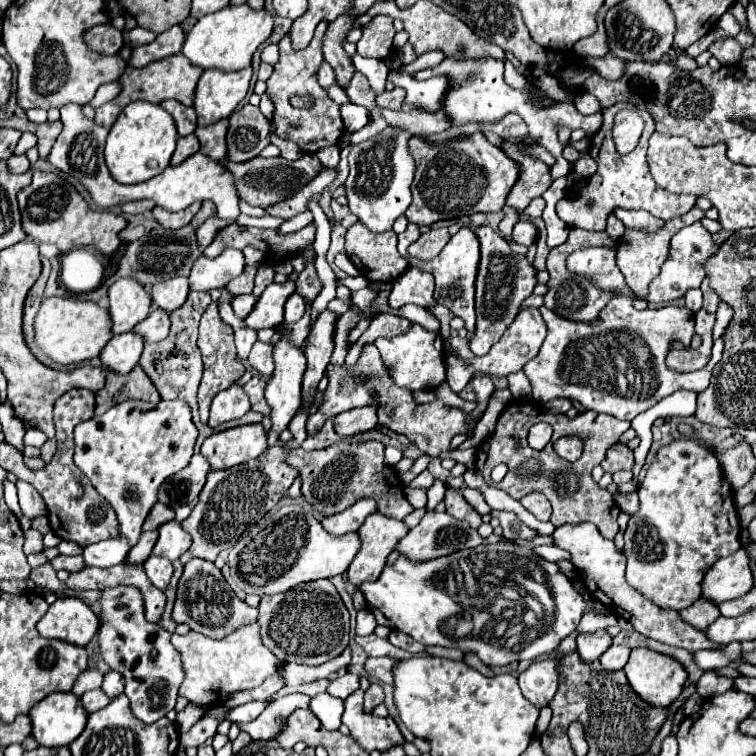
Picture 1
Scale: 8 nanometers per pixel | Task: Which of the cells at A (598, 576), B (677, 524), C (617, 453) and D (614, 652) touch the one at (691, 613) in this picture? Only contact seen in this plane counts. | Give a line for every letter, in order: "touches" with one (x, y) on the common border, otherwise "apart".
A: touches (690, 623)
B: touches (690, 605)
C: apart
D: apart

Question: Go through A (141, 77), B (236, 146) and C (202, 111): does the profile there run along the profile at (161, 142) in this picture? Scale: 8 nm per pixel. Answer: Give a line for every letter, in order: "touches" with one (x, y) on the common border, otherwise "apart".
A: touches (130, 103)
B: apart
C: apart

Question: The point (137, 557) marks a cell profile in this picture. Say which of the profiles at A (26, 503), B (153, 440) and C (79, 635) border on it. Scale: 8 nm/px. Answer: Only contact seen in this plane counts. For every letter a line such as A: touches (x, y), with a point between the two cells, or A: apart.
A: apart
B: touches (138, 539)
C: apart

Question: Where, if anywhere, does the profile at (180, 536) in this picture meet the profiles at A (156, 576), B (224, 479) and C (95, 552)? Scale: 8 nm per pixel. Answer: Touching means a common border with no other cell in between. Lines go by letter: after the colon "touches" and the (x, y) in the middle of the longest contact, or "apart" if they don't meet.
A: touches (162, 556)
B: touches (190, 537)
C: apart

